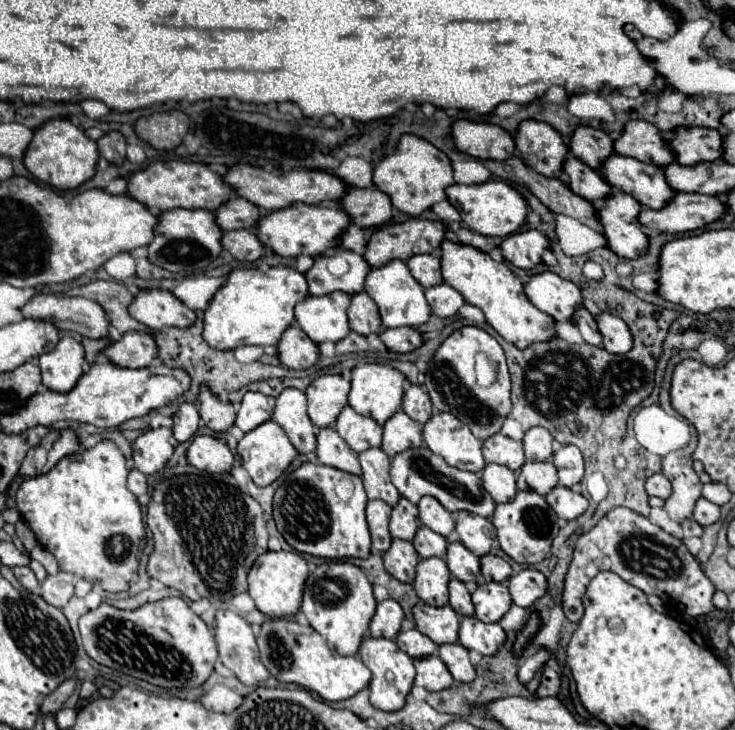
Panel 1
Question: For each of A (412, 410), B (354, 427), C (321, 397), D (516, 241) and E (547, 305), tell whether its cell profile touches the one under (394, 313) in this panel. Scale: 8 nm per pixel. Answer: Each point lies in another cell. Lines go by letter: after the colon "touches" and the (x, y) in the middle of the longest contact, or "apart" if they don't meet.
A: apart
B: apart
C: apart
D: apart
E: apart

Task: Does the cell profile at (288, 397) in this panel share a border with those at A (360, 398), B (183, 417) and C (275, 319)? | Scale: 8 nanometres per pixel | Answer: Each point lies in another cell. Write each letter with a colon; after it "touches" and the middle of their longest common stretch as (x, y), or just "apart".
A: apart
B: apart
C: apart

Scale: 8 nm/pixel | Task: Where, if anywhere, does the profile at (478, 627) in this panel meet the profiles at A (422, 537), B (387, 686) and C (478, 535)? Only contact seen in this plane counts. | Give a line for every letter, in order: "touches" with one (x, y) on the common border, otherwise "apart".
A: apart
B: apart
C: apart

